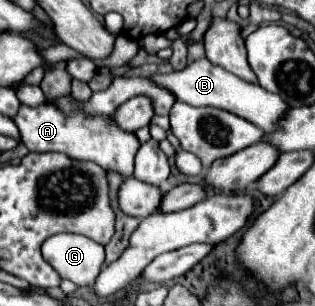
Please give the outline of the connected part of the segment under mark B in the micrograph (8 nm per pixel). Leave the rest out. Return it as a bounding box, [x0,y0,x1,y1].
[151,60,287,132]

